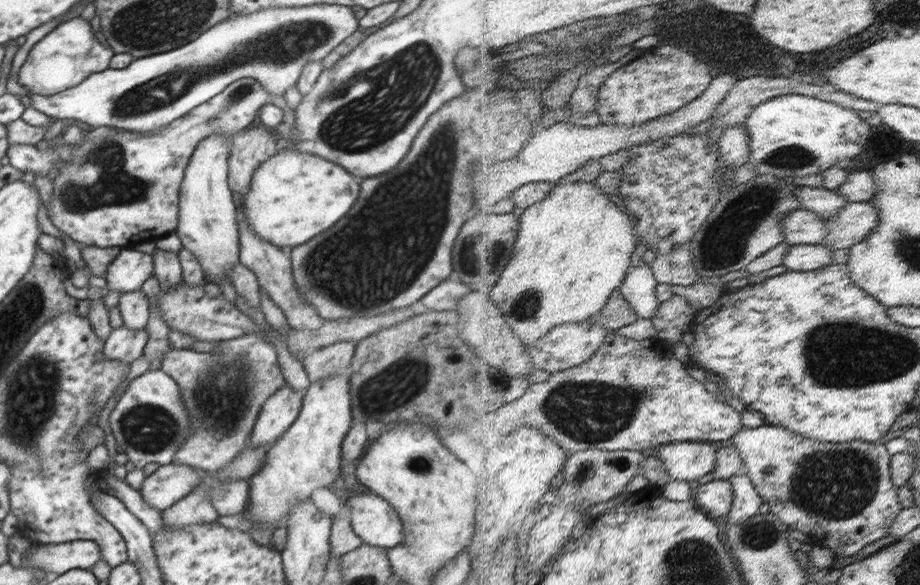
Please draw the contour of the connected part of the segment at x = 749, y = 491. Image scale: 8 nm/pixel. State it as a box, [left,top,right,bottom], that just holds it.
[728,471,765,524]

